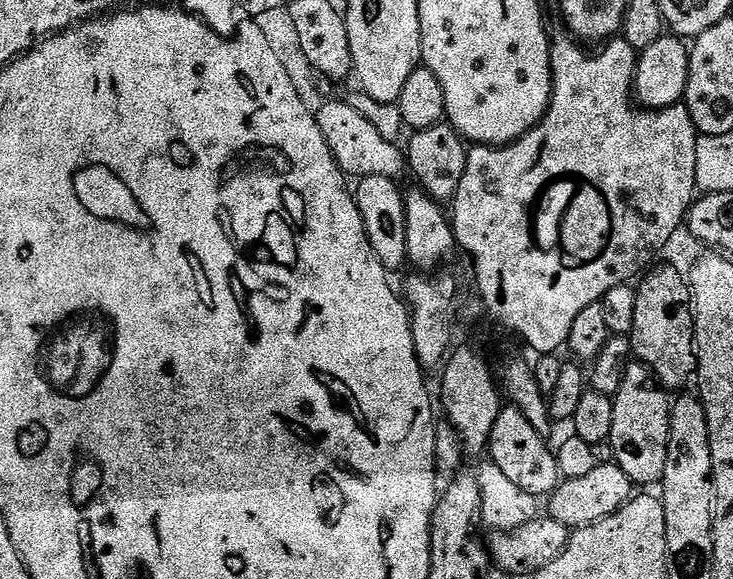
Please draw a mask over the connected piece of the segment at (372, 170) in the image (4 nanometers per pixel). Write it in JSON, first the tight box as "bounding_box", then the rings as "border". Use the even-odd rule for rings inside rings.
{"bounding_box":[314,99,406,181],"border":[[[347,99],[328,100],[320,109],[315,109],[314,115],[322,130],[322,138],[326,138],[326,146],[330,146],[336,165],[344,172],[345,177],[381,176],[399,181],[400,175],[406,172],[406,156],[401,145],[386,142],[386,138],[382,138],[376,127],[362,118],[362,114],[358,114],[358,110],[354,110]]]}

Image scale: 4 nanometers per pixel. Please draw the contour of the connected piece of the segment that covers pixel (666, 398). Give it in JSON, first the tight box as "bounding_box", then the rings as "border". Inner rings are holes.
{"bounding_box":[611,362,670,485],"border":[[[639,362],[629,363],[612,401],[614,426],[611,446],[614,463],[632,480],[633,485],[656,484],[665,479],[668,467],[668,439],[670,438],[670,396],[660,387],[656,376]]]}

